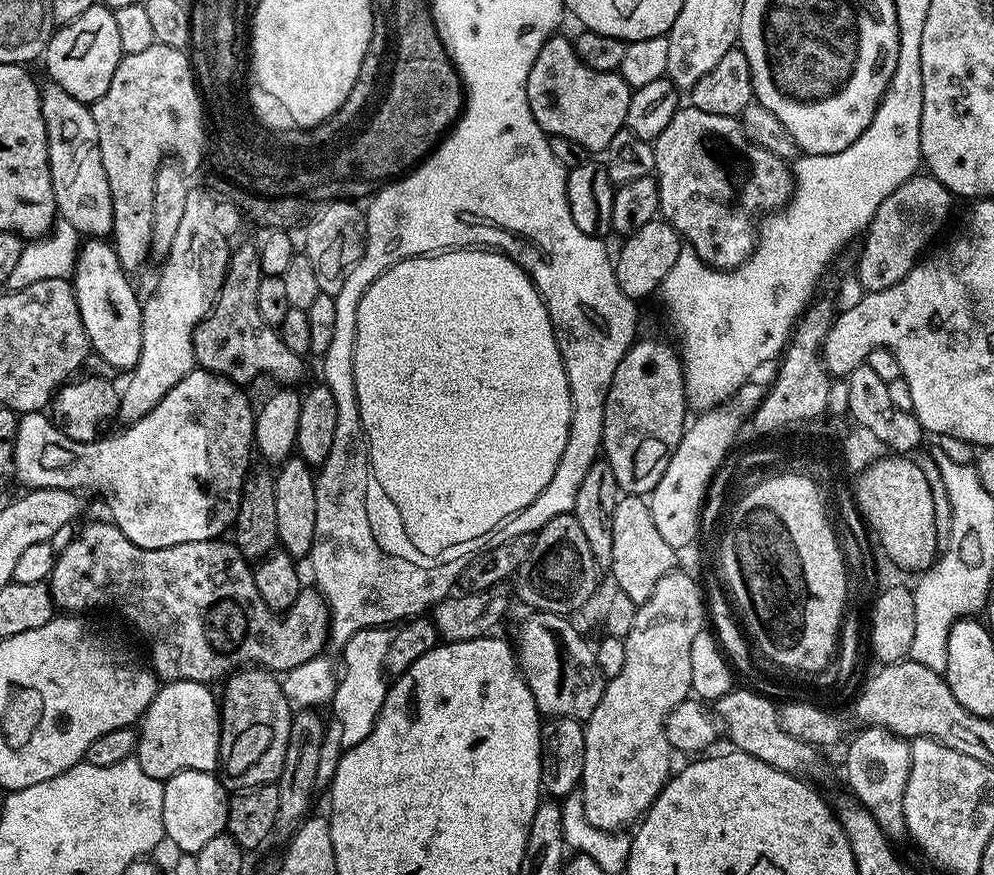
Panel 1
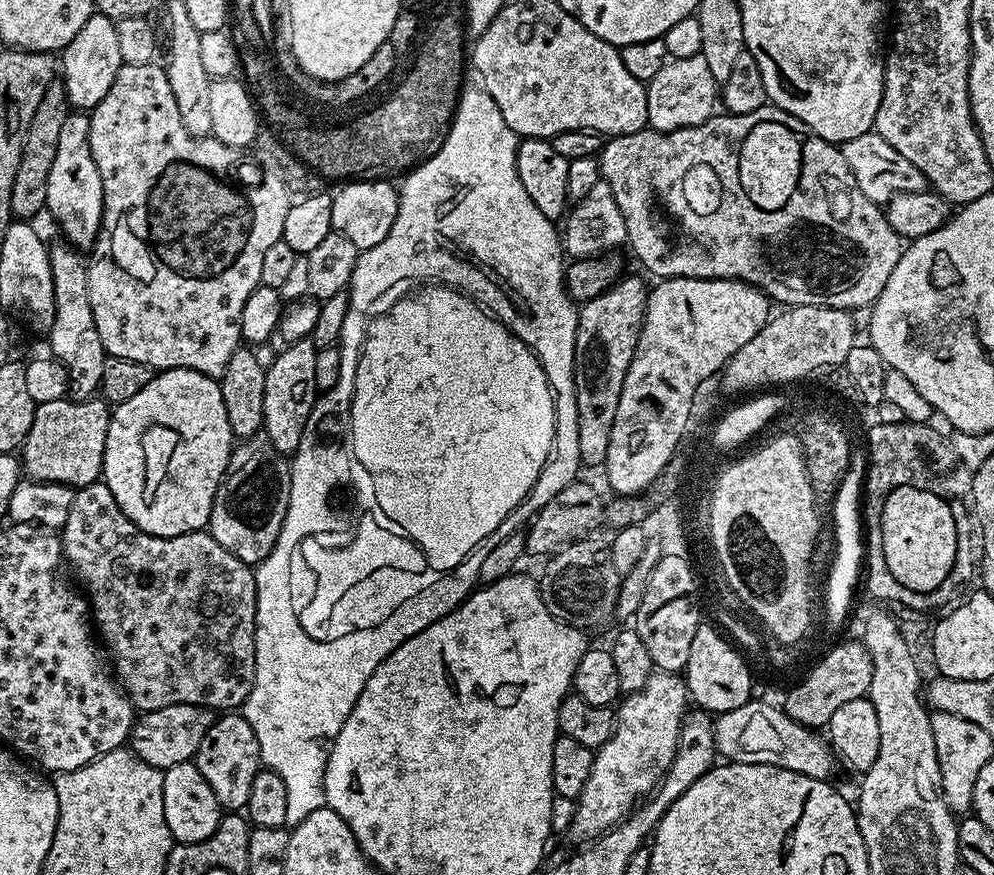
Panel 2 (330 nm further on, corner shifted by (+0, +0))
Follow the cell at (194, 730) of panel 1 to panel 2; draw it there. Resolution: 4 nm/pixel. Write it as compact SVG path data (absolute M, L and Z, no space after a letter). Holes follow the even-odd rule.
M228 710L217 715L215 722L206 730L202 744L198 746L194 763L202 778L206 778L210 790L214 790L214 798L218 798L221 809L247 809L250 785L257 772L261 771L262 761L258 738L254 738L254 730L250 730L250 722L246 722L243 714Z

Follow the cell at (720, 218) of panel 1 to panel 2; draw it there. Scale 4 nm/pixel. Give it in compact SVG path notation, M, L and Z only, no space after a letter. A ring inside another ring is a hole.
M771 103L763 104L758 110L750 110L750 114L742 114L741 116L733 116L731 114L714 114L704 124L699 124L693 128L679 128L673 132L658 132L655 130L645 130L635 132L634 134L626 134L625 136L611 137L601 147L598 153L600 163L600 175L602 179L610 186L610 190L614 190L614 198L618 202L618 206L624 215L626 222L626 234L628 235L627 247L632 247L632 252L636 255L637 260L644 268L649 268L656 275L657 279L672 279L674 277L698 278L699 280L741 280L752 287L757 287L764 295L768 296L771 301L780 302L782 306L796 307L798 305L822 305L824 308L842 308L845 310L857 310L856 308L867 309L876 303L876 299L882 294L882 290L886 286L886 282L890 282L890 274L894 274L894 266L898 266L900 256L905 250L905 241L890 226L885 209L879 204L870 202L870 198L866 198L866 194L862 194L862 190L858 190L858 186L854 182L854 174L850 174L850 166L846 166L846 158L842 158L839 147L832 144L829 140L823 140L818 134L814 134L814 130L810 130L810 126L803 124L798 118L794 118L786 110L773 106Z

